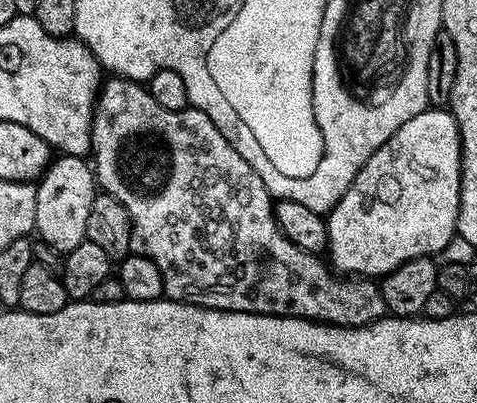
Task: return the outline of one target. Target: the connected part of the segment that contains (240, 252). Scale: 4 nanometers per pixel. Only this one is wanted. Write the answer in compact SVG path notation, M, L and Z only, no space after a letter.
M111 76L100 85L99 96L95 100L95 115L91 118L91 149L89 151L90 157L95 157L93 161L93 169L95 171L95 180L98 189L104 194L112 194L121 205L125 208L125 212L131 221L131 250L137 254L144 254L149 260L153 260L153 264L157 264L157 268L161 268L161 276L163 277L163 293L170 301L173 302L188 302L194 306L208 306L214 310L236 310L237 312L249 312L250 314L280 314L282 318L307 318L311 322L328 322L330 326L369 326L372 322L376 322L378 318L384 317L388 313L387 305L383 299L383 292L380 283L375 280L368 280L358 276L340 276L333 272L332 267L320 255L310 254L301 248L297 248L297 244L293 240L289 240L281 232L281 228L275 219L275 212L273 209L273 196L265 188L265 184L261 180L261 176L257 176L257 172L246 162L239 153L233 148L233 144L229 144L226 136L219 131L217 124L213 124L213 120L209 120L209 116L205 116L205 112L194 108L185 110L170 110L169 108L161 108L161 104L157 104L157 100L153 100L150 89L146 85L140 84L132 80L132 78L120 78L118 76Z

